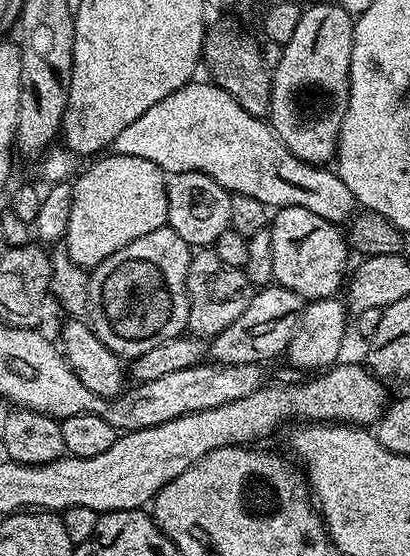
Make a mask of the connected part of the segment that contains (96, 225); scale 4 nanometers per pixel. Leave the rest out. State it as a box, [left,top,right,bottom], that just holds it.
[63,154,169,270]

